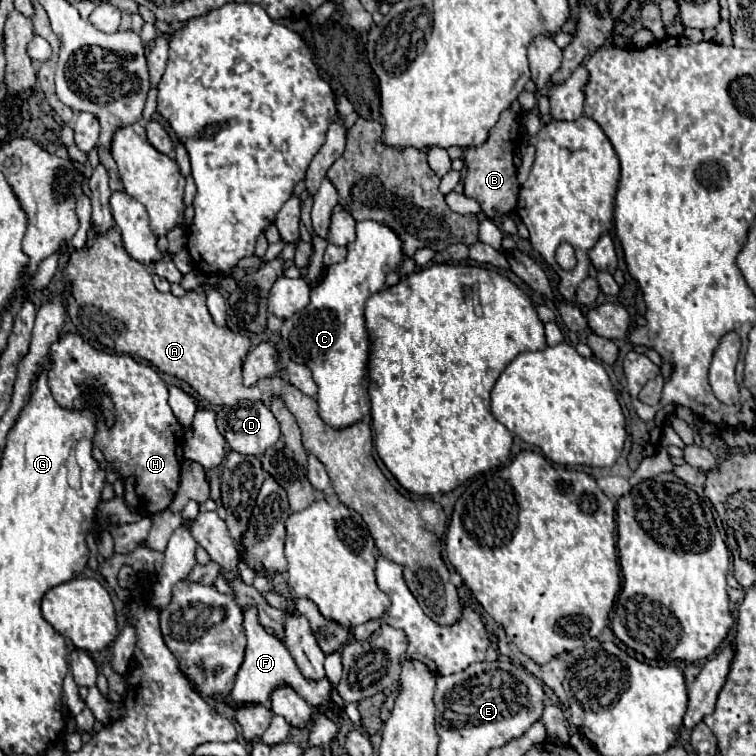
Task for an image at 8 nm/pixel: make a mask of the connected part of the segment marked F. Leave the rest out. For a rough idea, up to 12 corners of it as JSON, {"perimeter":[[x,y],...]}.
{"perimeter":[[255,606],[243,610],[247,650],[229,694],[271,708],[275,686],[309,704],[327,702],[329,682],[305,680]]}

